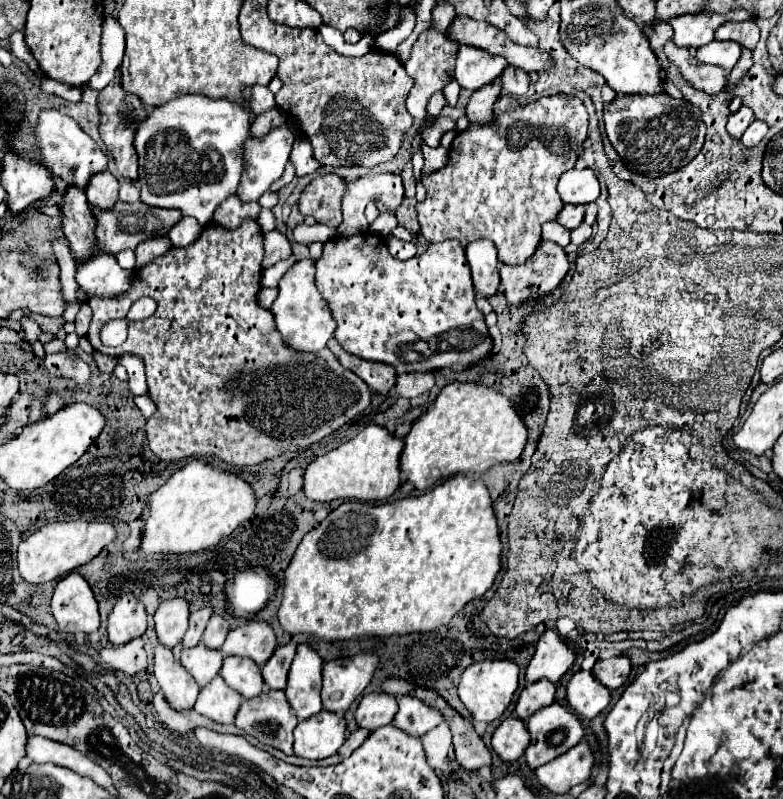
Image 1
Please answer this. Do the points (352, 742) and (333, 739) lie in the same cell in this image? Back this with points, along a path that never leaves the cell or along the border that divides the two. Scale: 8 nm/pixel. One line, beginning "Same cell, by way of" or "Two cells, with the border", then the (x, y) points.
Two cells, with the border (326, 758), (338, 752), (346, 741), (348, 734)

